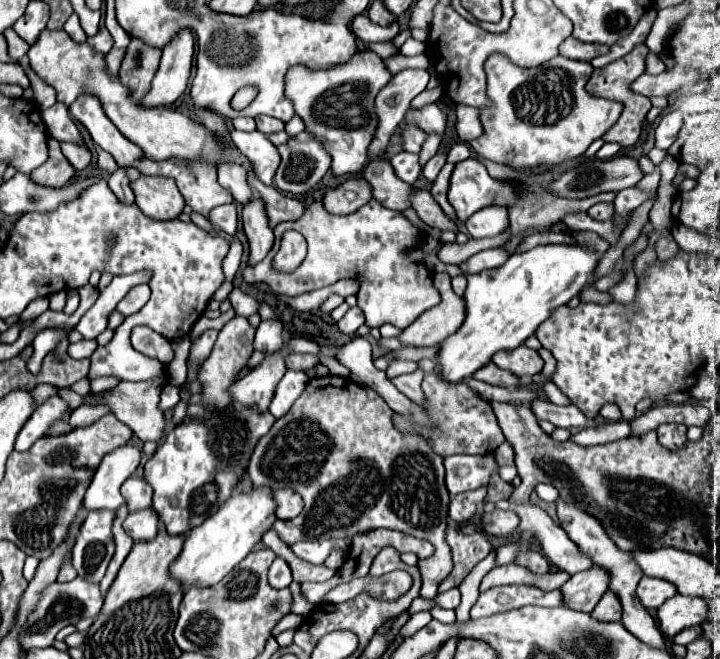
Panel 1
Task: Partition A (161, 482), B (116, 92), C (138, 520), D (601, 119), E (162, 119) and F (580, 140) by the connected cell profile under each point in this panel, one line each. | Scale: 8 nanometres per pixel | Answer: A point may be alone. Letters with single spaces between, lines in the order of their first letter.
A
B E
C
D F

